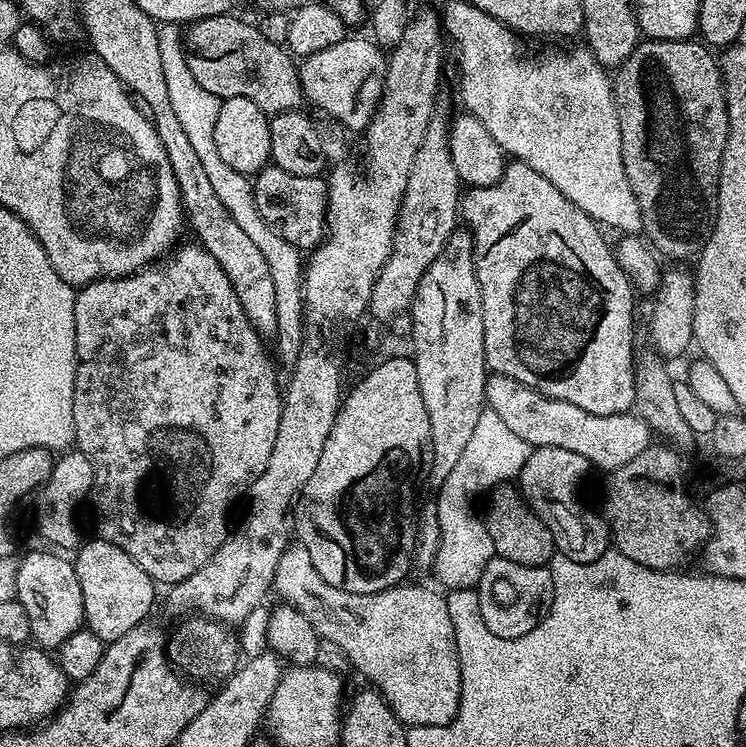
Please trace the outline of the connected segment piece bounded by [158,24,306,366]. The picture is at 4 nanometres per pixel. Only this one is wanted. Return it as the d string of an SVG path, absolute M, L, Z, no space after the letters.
M160 24L158 28L158 50L162 54L162 74L166 74L166 90L170 94L170 106L174 106L174 114L178 114L178 122L182 124L182 130L186 132L186 138L190 138L190 146L194 146L206 174L210 177L210 186L214 194L218 194L222 206L230 212L231 217L238 222L251 237L251 241L259 247L263 253L267 265L270 266L271 278L274 281L275 301L277 302L277 332L274 344L275 355L280 355L279 363L287 366L295 365L306 344L306 331L304 332L304 320L306 321L306 305L304 303L304 270L305 257L301 249L295 248L286 238L274 234L262 214L258 214L258 202L254 202L254 190L252 180L245 173L234 170L218 154L218 145L214 142L214 122L218 122L218 110L220 109L220 97L210 94L203 86L198 86L194 74L190 74L190 66L186 66L186 54L182 39L182 28L179 24Z

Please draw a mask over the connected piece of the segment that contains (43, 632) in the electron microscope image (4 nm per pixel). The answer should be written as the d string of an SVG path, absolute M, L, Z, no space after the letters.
M56 550L28 552L19 557L16 599L22 602L30 618L32 640L45 650L58 650L62 642L85 627L82 586L78 586L76 565Z

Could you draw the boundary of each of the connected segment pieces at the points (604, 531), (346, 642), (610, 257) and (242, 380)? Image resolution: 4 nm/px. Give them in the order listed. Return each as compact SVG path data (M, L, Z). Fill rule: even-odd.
M542 446L532 448L528 453L526 462L522 466L518 477L518 488L522 493L532 512L550 530L552 541L556 543L556 551L559 555L570 558L570 562L594 562L594 558L602 558L612 547L612 531L608 528L608 522L603 515L591 512L586 505L580 501L580 483L590 473L590 461L582 458L582 454L574 454L574 450L561 450L558 446Z
M299 542L289 543L285 548L282 558L278 558L278 566L276 573L272 579L272 588L281 597L283 603L289 604L291 608L297 608L309 622L314 626L316 633L320 635L321 641L333 644L336 648L341 648L348 655L348 660L365 676L367 683L375 688L377 692L381 692L384 700L390 706L390 710L394 710L394 714L400 720L401 724L417 728L418 726L442 726L449 724L451 720L456 718L458 714L458 706L460 705L460 691L462 690L462 674L460 673L460 659L458 658L458 650L454 642L454 622L450 622L450 610L446 610L447 595L443 591L435 592L432 588L423 588L420 584L408 584L409 582L401 582L394 588L387 588L381 592L374 594L354 594L342 590L338 586L330 586L330 582L326 582L322 578L322 574L318 574L318 570L314 570L314 562L310 562L310 554L306 554L306 550Z
M519 162L505 163L502 178L494 182L494 186L468 188L462 196L462 220L467 231L472 234L472 249L478 274L478 286L482 290L482 330L484 331L484 362L497 376L509 376L543 396L558 398L562 402L570 402L570 406L578 406L590 414L622 414L632 412L635 402L635 370L633 368L633 349L636 328L632 325L632 295L634 289L628 276L620 269L616 261L615 251L604 241L605 233L601 225L591 220L554 182L542 178L538 170L529 164Z
M181 243L175 251L165 256L162 262L150 264L139 272L132 272L128 276L113 276L107 280L95 280L83 285L76 292L74 302L74 444L79 451L91 458L96 471L94 500L96 496L96 516L100 519L98 536L99 539L126 550L126 554L130 554L130 558L134 558L134 562L138 562L138 566L146 570L148 577L160 586L171 586L190 578L190 574L206 566L218 546L222 546L230 531L228 507L236 499L236 503L241 499L246 486L251 484L258 474L262 474L262 470L266 470L266 462L270 462L270 450L274 450L274 438L278 438L282 403L282 384L281 381L280 384L276 381L277 365L270 352L268 357L268 352L264 349L265 341L246 316L232 281L226 276L222 266L214 260L213 254L199 243L191 243Z

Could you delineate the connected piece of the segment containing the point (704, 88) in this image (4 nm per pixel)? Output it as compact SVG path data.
M692 38L645 39L625 58L614 76L622 130L622 166L640 207L642 232L647 243L661 257L669 256L672 262L699 257L716 221L720 167L728 137L728 100L724 97L721 65L711 55L715 56Z

